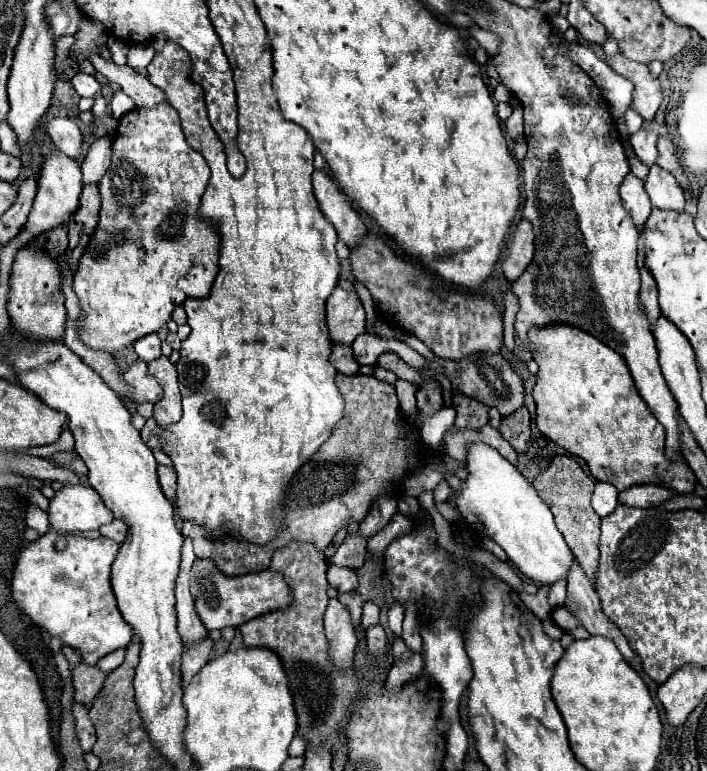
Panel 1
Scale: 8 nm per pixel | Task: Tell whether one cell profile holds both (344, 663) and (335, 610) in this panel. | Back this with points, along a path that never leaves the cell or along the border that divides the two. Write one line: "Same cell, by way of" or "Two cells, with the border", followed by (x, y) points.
Same cell, by way of (343, 632), (340, 620)

